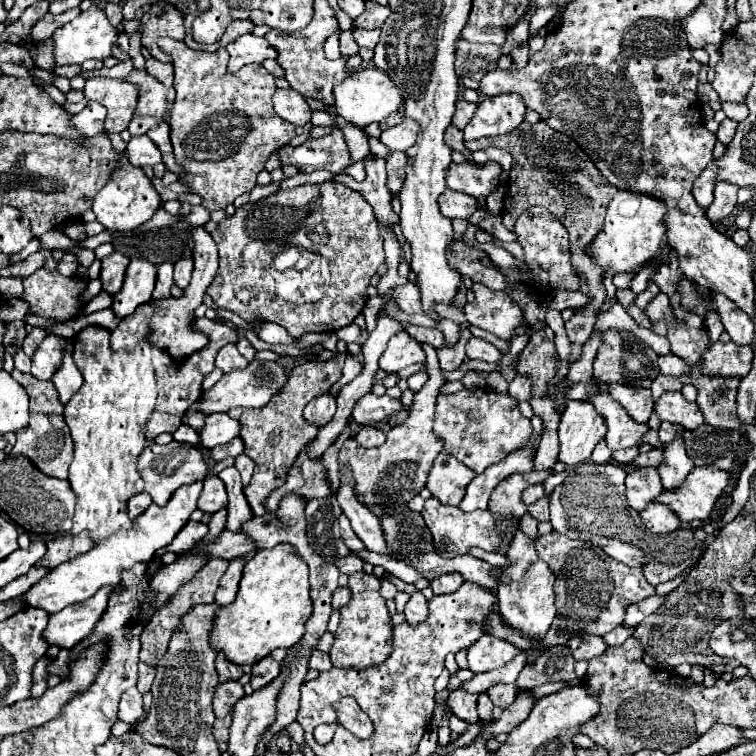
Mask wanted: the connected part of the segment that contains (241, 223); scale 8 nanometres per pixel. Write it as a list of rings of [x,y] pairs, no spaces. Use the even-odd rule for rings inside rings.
[[[341,183],[301,185],[259,199],[257,203],[247,203],[235,215],[223,219],[211,235],[219,249],[219,271],[207,287],[213,301],[245,321],[253,321],[255,317],[273,321],[285,327],[295,339],[301,339],[309,331],[337,331],[351,325],[369,299],[367,287],[371,277],[385,263],[383,237],[371,205],[357,191]],[[319,223],[325,225],[329,237],[327,241],[313,243],[309,227]]]

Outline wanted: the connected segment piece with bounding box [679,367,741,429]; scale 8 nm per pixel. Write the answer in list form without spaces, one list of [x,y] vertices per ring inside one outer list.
[[[693,367],[693,377],[679,377],[681,383],[697,387],[697,405],[705,415],[705,423],[717,429],[737,429],[741,425],[735,413],[735,393],[739,379],[721,381],[719,377],[701,377]]]

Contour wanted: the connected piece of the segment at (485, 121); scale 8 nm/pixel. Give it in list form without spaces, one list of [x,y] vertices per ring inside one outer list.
[[[515,93],[485,97],[479,103],[473,119],[463,129],[463,139],[469,141],[493,135],[507,135],[525,121],[525,113],[527,107]]]

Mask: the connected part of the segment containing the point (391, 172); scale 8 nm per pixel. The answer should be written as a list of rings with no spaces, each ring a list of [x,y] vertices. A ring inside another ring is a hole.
[[[391,151],[387,157],[387,187],[393,193],[399,193],[403,181],[405,181],[405,167],[407,167],[407,153],[403,151]]]

